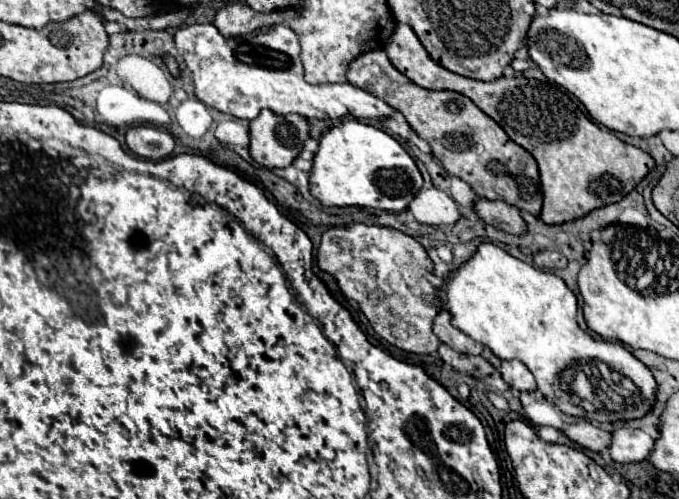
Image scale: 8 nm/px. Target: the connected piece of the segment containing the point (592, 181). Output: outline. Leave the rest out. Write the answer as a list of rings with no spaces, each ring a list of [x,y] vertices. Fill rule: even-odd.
[[[397,22],[395,32],[385,44],[385,52],[393,66],[403,72],[417,86],[427,90],[453,90],[471,98],[487,116],[491,116],[507,136],[523,146],[535,160],[541,172],[543,186],[543,210],[541,220],[545,224],[573,222],[585,214],[619,202],[627,196],[655,166],[653,158],[633,144],[625,144],[607,128],[603,130],[591,122],[581,110],[583,104],[561,88],[543,86],[543,82],[531,78],[497,78],[493,82],[481,82],[473,78],[461,78],[443,66],[437,66],[411,26]]]

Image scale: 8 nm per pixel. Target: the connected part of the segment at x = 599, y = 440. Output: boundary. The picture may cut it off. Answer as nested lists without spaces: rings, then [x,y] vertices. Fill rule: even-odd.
[[[577,422],[567,426],[565,434],[581,444],[583,448],[589,448],[593,452],[605,452],[605,446],[609,446],[609,430],[603,430],[599,426],[593,426],[591,422]]]

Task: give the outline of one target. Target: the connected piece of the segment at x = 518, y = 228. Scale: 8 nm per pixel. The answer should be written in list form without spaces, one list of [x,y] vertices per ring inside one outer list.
[[[481,198],[477,200],[475,210],[487,224],[503,232],[509,232],[515,236],[525,234],[525,220],[521,216],[521,210],[517,210],[515,206],[509,206],[507,202],[499,202],[499,200],[491,202],[491,200]]]

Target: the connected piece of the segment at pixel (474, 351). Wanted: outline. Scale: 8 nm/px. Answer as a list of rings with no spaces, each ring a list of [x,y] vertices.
[[[439,310],[437,318],[433,320],[433,332],[437,334],[437,338],[443,344],[447,344],[453,350],[457,350],[461,354],[467,354],[467,356],[481,356],[481,352],[485,348],[485,346],[481,346],[481,342],[469,338],[461,330],[453,328],[451,326],[451,314],[447,310]]]

